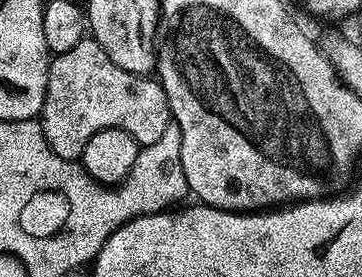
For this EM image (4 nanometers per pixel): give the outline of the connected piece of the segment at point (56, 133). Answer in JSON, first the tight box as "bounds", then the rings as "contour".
{"bounds":[39,37,173,160],"contour":[[[85,37],[66,53],[55,56],[48,65],[46,97],[39,113],[42,133],[58,157],[79,160],[86,141],[102,129],[122,127],[141,147],[154,145],[173,122],[172,110],[159,78],[131,75],[114,65],[96,40]]]}

